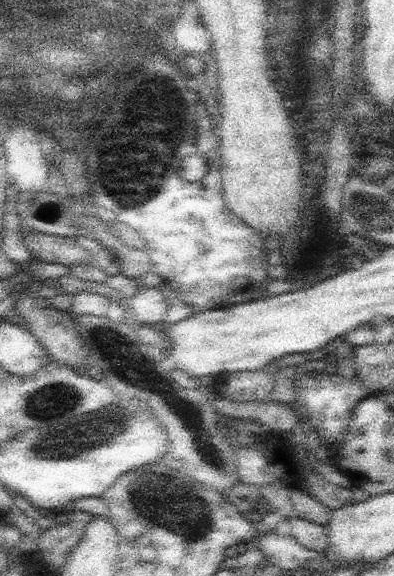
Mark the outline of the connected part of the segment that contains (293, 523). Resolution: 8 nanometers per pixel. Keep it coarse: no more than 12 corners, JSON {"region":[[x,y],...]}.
{"region":[[290,516],[290,536],[306,550],[328,550],[326,528]]}

